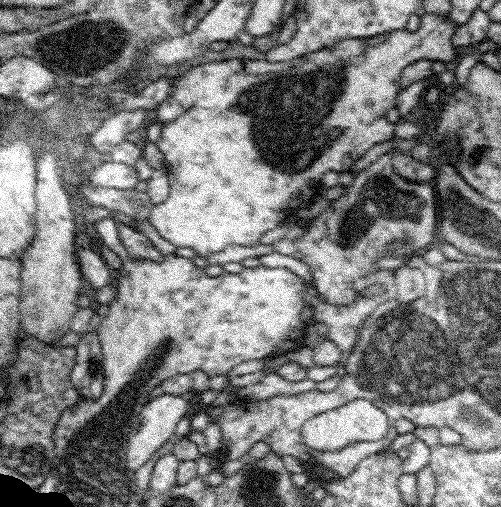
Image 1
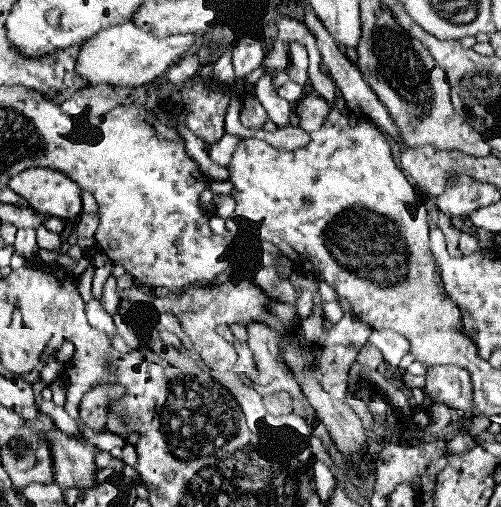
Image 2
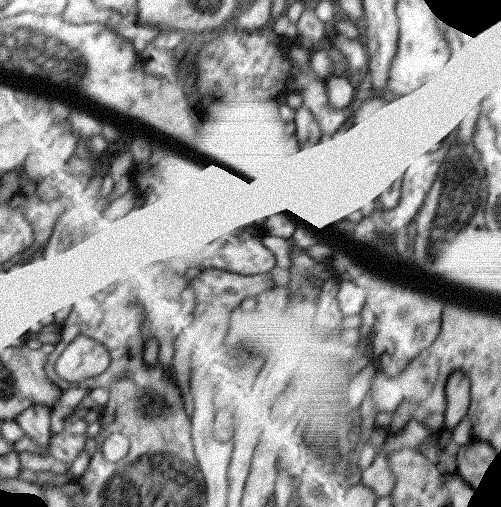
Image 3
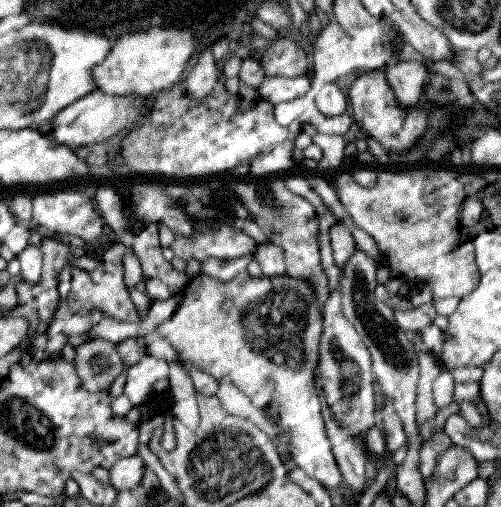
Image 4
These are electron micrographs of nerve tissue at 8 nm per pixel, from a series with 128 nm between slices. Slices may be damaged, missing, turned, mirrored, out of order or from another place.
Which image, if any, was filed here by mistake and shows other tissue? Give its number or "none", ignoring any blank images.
none

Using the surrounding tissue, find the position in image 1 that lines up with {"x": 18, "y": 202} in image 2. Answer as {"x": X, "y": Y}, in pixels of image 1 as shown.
{"x": 156, "y": 454}

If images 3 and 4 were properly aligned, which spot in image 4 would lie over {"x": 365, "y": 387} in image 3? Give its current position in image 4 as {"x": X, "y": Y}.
{"x": 412, "y": 314}

